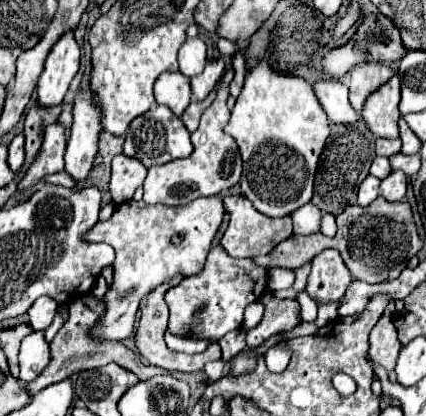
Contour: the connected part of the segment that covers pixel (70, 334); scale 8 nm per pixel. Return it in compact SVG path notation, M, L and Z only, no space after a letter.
M80 299L70 301L68 303L68 309L70 309L68 321L64 323L64 327L52 339L52 347L50 347L52 349L52 361L50 361L50 367L46 367L46 371L42 371L42 375L38 375L38 379L34 379L34 383L28 383L26 385L28 391L30 391L30 395L36 395L38 391L42 391L44 387L48 387L52 383L58 383L58 381L68 379L74 373L80 373L84 369L102 367L102 365L108 365L110 361L122 365L128 371L134 371L134 375L138 375L142 381L148 381L152 377L156 377L156 375L166 375L168 373L162 367L142 365L140 357L134 351L130 351L126 345L122 345L122 343L98 343L96 339L90 339L90 327L96 323L98 313L90 311Z

